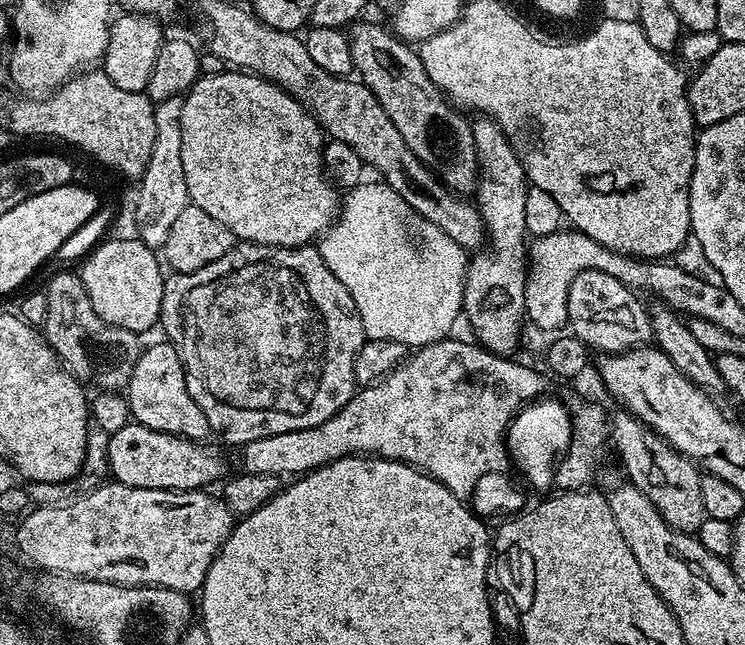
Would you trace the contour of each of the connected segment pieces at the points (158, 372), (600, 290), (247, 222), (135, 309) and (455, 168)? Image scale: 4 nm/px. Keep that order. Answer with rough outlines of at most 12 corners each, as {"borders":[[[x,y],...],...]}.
{"borders":[[[173,344],[147,345],[130,374],[132,420],[207,441]],[[602,270],[570,282],[568,323],[589,349],[653,339],[641,297]],[[244,70],[182,106],[188,199],[237,241],[302,248],[341,193],[325,133]],[[108,238],[78,275],[94,310],[144,334],[166,272],[138,238]],[[385,25],[347,29],[355,75],[445,188],[475,193],[472,120]]]}

